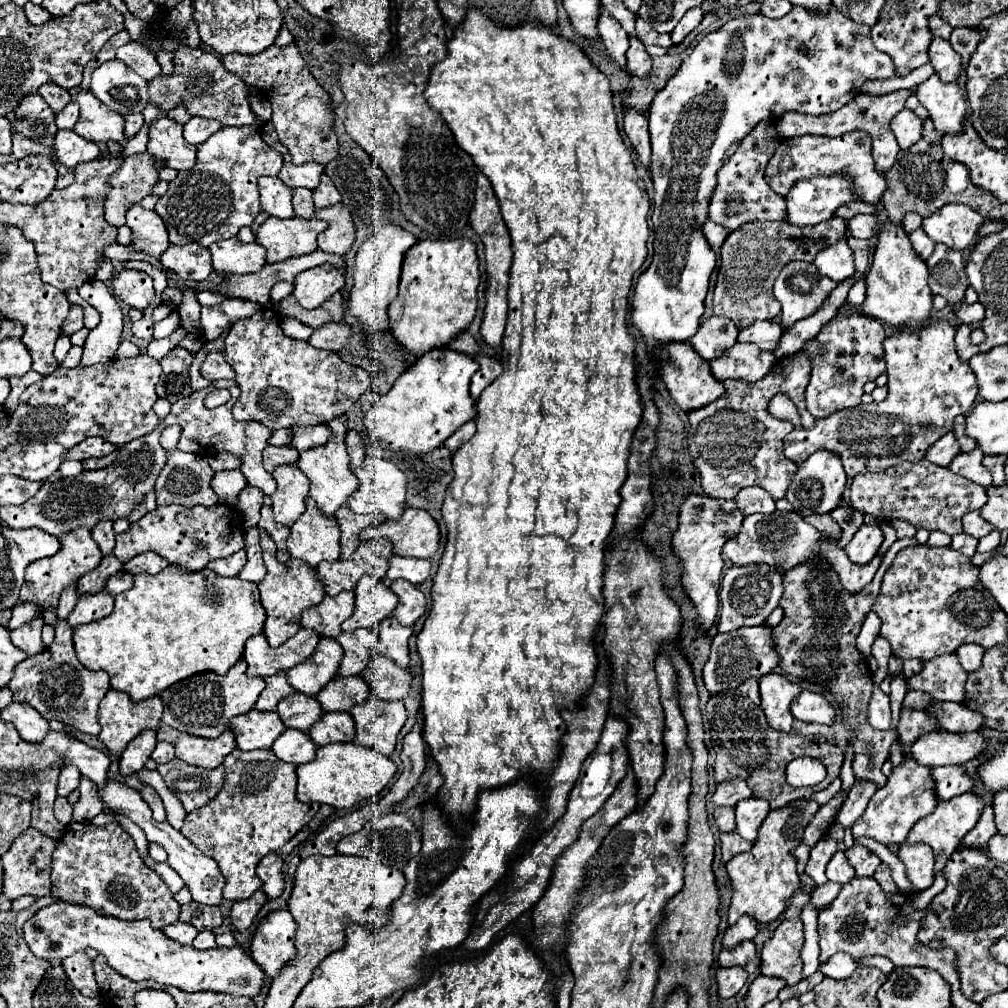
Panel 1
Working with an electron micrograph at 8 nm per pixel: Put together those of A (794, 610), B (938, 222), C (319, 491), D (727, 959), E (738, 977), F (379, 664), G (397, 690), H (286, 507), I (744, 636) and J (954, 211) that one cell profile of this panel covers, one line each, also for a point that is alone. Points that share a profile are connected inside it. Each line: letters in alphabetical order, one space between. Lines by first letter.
A
B J
C
D
E
F G
H
I

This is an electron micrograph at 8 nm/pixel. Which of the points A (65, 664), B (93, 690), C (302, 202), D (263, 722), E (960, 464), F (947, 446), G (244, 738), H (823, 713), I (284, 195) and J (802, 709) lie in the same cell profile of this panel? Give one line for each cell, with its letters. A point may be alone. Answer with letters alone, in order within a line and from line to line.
A B
C
D G
E
F
H J
I

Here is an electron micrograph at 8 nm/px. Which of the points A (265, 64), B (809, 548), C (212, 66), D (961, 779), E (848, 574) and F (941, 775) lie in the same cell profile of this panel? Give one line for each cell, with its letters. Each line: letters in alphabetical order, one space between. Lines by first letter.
A
B E
C
D F

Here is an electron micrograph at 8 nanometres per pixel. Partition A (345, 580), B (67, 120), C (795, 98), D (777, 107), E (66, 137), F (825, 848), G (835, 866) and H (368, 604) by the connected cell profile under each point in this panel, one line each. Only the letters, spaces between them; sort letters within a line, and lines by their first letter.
A
B
C D
E
F
G
H

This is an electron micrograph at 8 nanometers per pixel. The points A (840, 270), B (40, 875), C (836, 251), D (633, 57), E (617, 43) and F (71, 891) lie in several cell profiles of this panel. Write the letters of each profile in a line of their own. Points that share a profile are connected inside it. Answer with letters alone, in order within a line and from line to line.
A C
B
D
E
F

